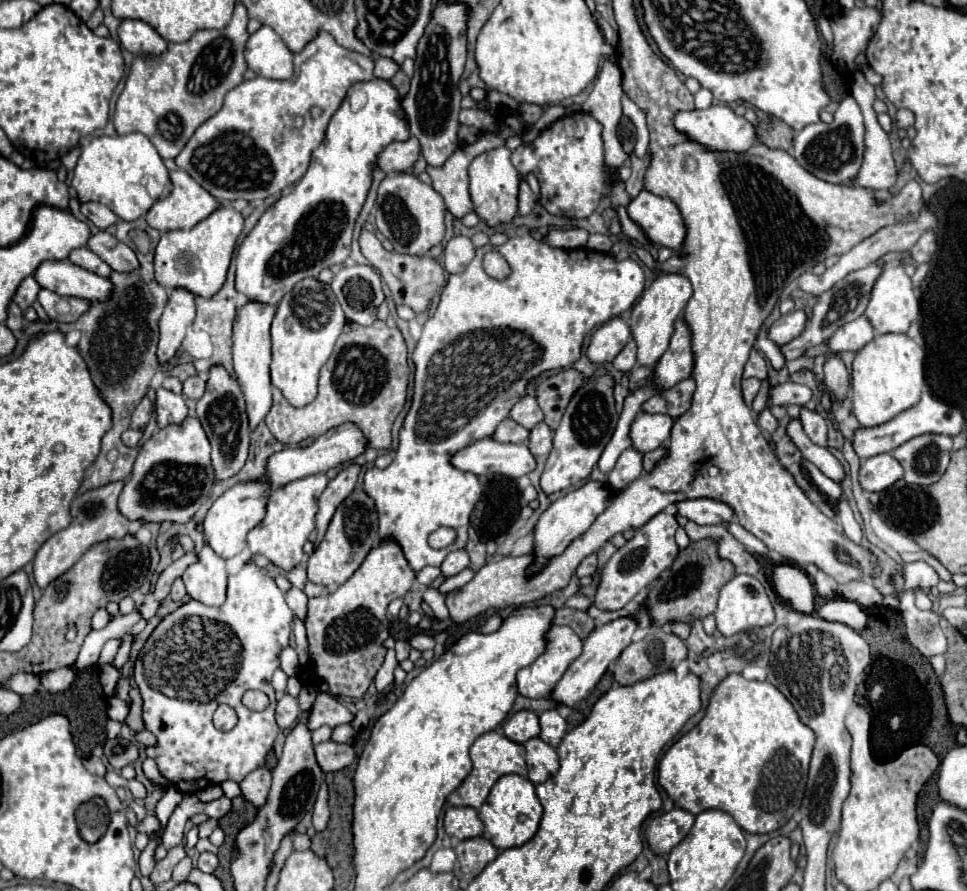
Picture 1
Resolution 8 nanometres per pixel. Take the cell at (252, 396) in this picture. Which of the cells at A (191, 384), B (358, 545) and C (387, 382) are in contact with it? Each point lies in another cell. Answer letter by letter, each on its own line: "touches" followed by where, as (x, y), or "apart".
A: apart
B: apart
C: touches (270, 405)

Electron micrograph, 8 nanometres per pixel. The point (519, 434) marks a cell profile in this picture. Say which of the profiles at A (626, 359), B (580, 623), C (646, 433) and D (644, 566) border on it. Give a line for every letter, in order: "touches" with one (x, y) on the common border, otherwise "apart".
A: apart
B: apart
C: apart
D: apart

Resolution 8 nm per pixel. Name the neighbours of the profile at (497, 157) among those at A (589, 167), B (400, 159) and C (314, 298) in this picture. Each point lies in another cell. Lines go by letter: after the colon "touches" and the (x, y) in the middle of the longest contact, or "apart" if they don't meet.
A: touches (512, 163)
B: apart
C: apart

